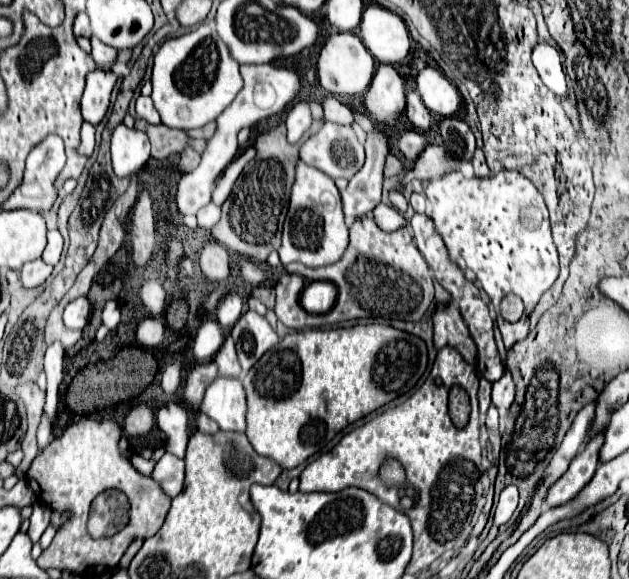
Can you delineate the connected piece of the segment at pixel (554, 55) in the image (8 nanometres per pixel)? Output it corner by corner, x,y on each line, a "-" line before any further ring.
539,41
537,47
533,47
531,61
541,77
541,81
557,95
563,97
567,93
567,83
565,83
565,73
561,67
561,59
555,47
551,47
545,41

